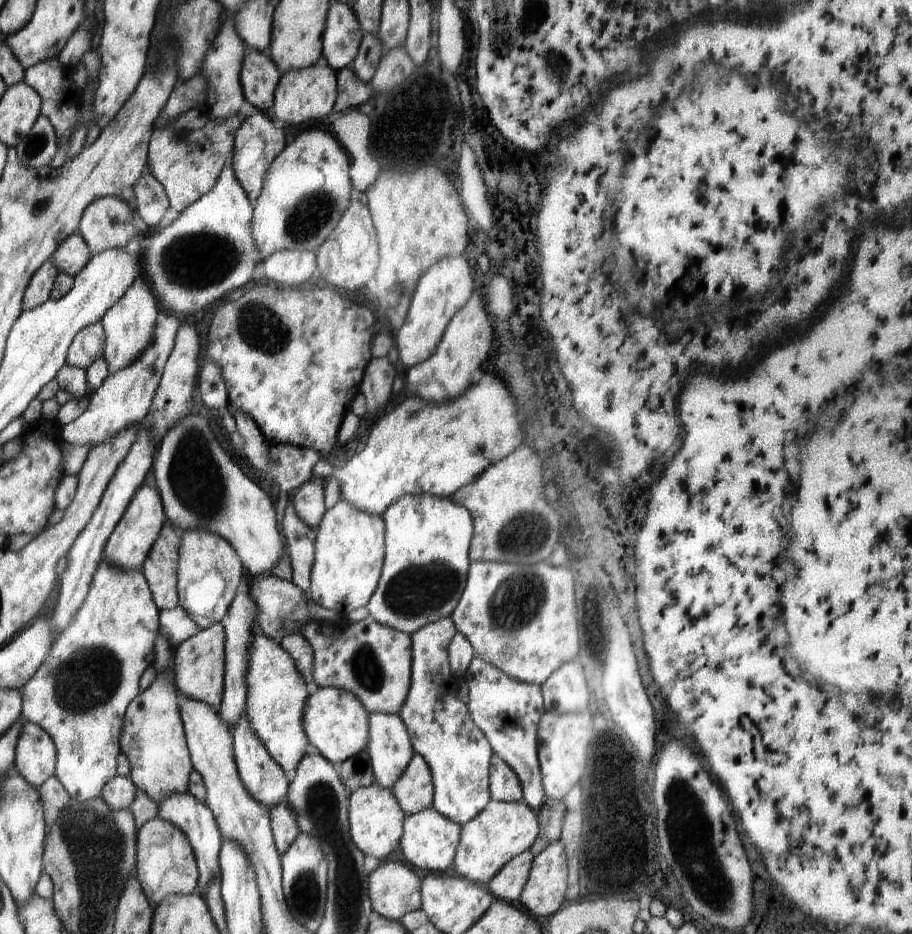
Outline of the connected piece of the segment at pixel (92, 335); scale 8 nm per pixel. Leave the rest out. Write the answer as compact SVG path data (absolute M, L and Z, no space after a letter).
M101 323L86 325L80 329L71 345L67 364L80 367L85 371L98 357L103 356L105 332Z

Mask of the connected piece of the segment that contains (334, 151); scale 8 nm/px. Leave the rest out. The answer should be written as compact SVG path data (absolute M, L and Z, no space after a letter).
M310 128L308 132L301 132L280 151L268 168L263 189L256 199L256 204L253 204L252 234L263 258L281 250L318 252L319 246L336 228L352 200L353 186L349 175L348 158L343 146L331 134Z

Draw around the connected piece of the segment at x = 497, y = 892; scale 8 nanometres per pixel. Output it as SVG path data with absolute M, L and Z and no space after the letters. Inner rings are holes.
M525 850L507 862L502 870L488 882L487 890L490 894L510 904L518 900L528 882L534 857L530 850Z

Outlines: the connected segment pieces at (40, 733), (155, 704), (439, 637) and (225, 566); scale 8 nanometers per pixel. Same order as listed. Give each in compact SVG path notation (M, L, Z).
M24 722L15 750L15 767L36 789L55 776L58 751L43 727Z
M174 672L158 675L151 686L128 705L128 718L123 718L124 734L121 746L130 762L130 780L160 805L172 795L188 792L193 766L187 747L185 730L177 703Z
M450 617L439 618L425 624L411 634L411 685L398 716L406 725L411 738L414 753L418 753L427 762L433 780L433 807L456 824L463 825L472 820L490 802L489 768L493 755L490 743L484 733L474 724L467 704L462 703L454 690L448 685L452 674L448 663L448 644L456 634Z
M191 530L181 532L181 545L179 546L179 563L177 566L177 593L179 606L182 607L192 620L201 628L220 623L222 618L206 618L210 616L216 602L230 600L237 594L236 588L242 578L240 557L228 541L208 530Z

